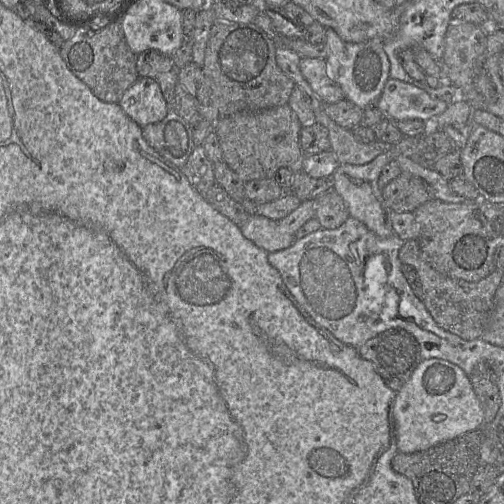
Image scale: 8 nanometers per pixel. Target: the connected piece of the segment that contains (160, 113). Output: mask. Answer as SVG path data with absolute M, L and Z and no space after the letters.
M138 77L126 90L118 105L141 128L161 122L171 108L159 84L147 77Z

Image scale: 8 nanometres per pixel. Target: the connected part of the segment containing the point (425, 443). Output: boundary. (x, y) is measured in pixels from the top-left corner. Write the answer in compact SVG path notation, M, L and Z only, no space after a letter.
M424 359L396 392L393 407L397 448L411 454L452 440L483 425L484 412L469 376L457 365L443 359Z

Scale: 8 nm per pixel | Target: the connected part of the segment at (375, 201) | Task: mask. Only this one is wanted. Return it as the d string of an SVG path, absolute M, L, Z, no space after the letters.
M404 136L398 143L390 144L392 149L387 153L378 155L371 162L364 165L339 164L330 178L332 190L337 192L344 200L350 217L359 220L377 236L386 238L393 234L389 219L390 211L384 204L382 190L378 186L379 176L382 169L390 161L395 160L397 155L410 155L415 149L421 137Z

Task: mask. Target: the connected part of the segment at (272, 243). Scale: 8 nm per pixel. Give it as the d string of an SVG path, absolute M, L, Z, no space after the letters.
M252 215L241 227L243 236L253 242L257 247L266 252L275 252L290 247L296 240L294 235L282 233L279 230L277 221L260 215Z

